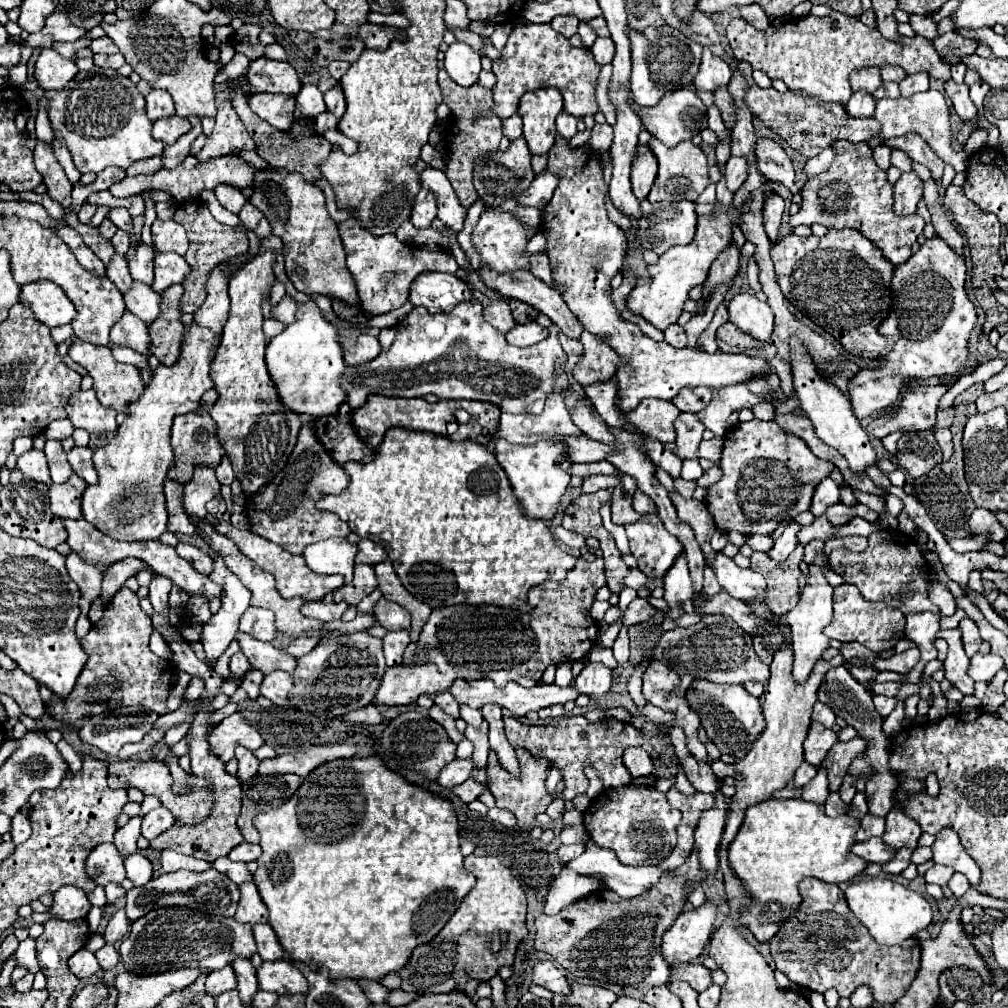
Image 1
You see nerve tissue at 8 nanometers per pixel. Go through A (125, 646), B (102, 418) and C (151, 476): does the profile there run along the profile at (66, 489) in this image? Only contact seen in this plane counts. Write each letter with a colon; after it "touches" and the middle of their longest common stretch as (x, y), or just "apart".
A: apart
B: apart
C: touches (81, 501)

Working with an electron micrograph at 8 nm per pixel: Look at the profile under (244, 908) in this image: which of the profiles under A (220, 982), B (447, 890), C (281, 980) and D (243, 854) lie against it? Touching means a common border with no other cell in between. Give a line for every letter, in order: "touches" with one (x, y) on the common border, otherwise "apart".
A: apart
B: touches (262, 899)
C: apart
D: apart

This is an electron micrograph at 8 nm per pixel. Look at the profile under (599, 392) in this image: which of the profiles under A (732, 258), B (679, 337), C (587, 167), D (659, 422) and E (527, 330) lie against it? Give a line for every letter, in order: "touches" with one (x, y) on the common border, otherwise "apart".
A: apart
B: apart
C: touches (617, 394)
D: touches (625, 423)
E: apart

